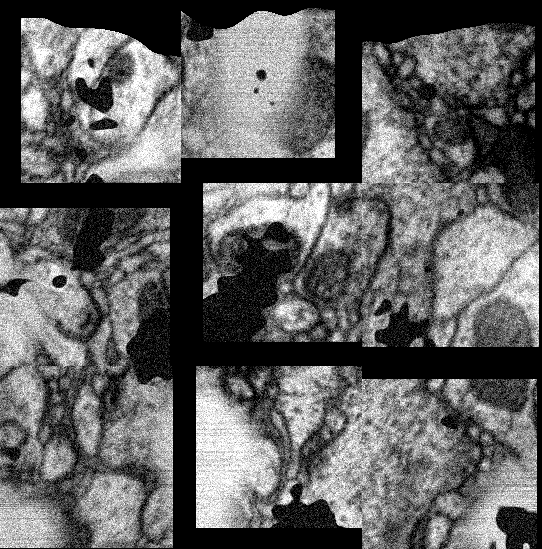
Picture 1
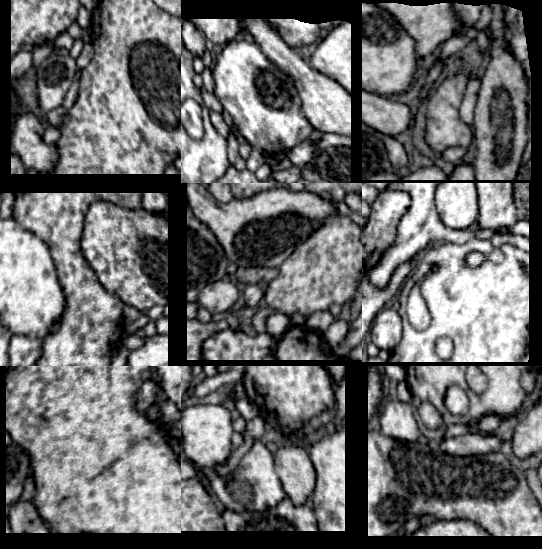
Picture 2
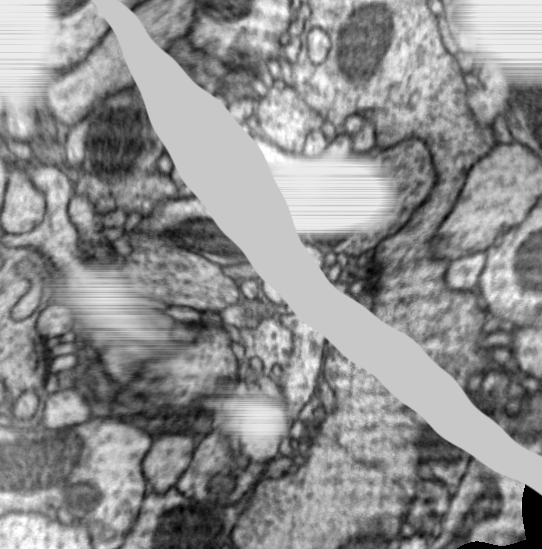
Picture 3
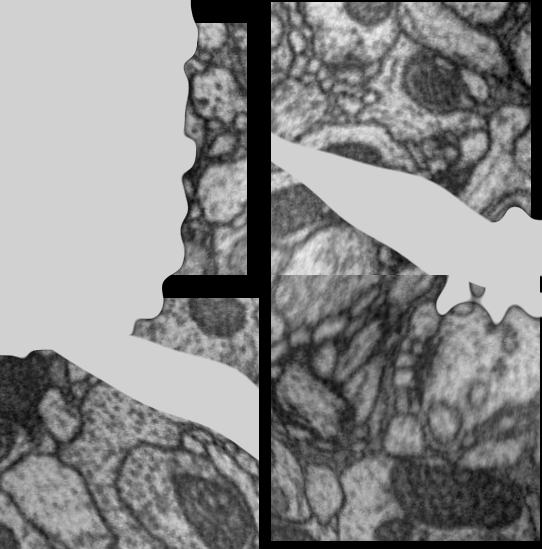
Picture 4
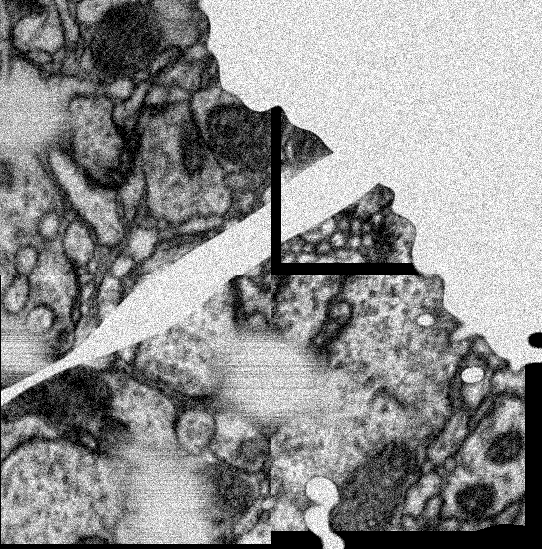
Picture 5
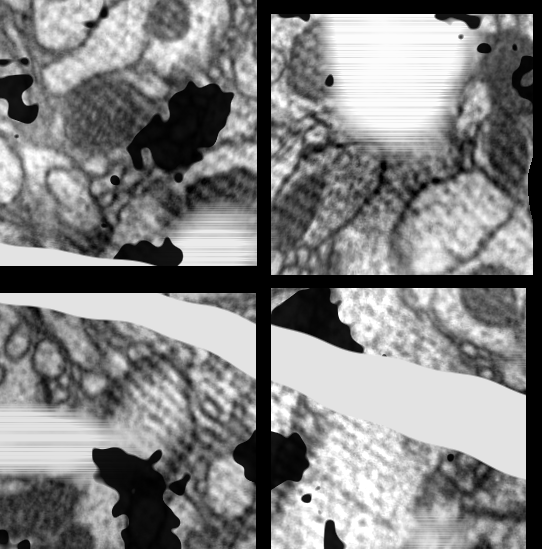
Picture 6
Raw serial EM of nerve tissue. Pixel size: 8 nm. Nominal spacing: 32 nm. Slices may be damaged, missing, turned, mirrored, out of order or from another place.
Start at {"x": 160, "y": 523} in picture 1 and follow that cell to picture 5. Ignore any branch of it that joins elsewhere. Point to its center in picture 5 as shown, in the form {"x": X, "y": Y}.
{"x": 195, "y": 425}

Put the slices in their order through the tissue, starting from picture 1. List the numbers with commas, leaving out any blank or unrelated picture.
1, 5, 6, 2, 3, 4

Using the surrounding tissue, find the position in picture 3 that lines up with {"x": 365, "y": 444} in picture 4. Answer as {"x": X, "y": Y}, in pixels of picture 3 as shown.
{"x": 118, "y": 408}

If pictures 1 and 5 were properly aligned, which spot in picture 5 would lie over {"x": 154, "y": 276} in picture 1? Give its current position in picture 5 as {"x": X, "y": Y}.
{"x": 186, "y": 108}

